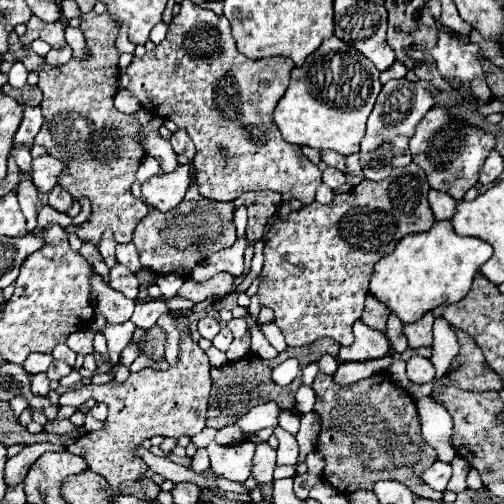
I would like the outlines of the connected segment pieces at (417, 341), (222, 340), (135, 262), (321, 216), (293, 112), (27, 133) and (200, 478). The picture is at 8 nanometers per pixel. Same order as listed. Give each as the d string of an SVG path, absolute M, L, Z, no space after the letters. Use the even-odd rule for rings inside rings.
M430 313L412 325L404 325L404 335L408 339L408 345L414 349L430 347L432 345L432 323L434 323L434 317Z
M222 327L220 333L212 339L212 345L214 345L216 349L220 349L220 351L228 351L232 339L234 339L234 337L232 337L232 331L230 331L228 327Z
M134 243L118 245L118 247L116 247L116 257L118 257L118 263L124 265L124 267L128 267L132 273L142 271L142 263L140 263L138 249L134 247Z
M410 163L408 167L398 167L392 171L384 181L374 183L364 179L352 191L336 195L328 205L318 201L304 205L300 211L292 211L288 219L278 219L268 229L258 299L262 307L270 307L274 311L274 323L286 337L288 347L302 347L320 337L332 337L340 345L352 343L352 325L362 315L374 263L380 261L386 253L392 253L404 235L430 231L436 223L428 205L428 191L430 185L426 181L426 173L420 171L416 163Z
M338 37L324 39L324 43L318 47L318 51L314 55L310 55L302 67L292 69L290 87L284 93L284 97L280 99L280 103L276 105L274 121L276 121L282 137L288 143L294 143L300 147L308 145L308 147L316 147L316 149L332 149L342 155L358 153L360 141L366 135L368 115L382 89L378 77L380 77L380 71L374 67L374 63L370 59L366 59L364 55L360 55L354 47L340 41Z
M24 107L24 119L22 119L20 129L16 131L14 145L16 145L16 147L20 147L20 145L32 147L34 137L38 135L42 123L44 123L44 117L42 117L40 107Z
M137 447L135 452L145 461L154 473L160 474L174 483L188 481L197 484L200 488L218 487L214 480L207 478L204 474L196 473L193 470L176 464L165 457L155 456L145 447Z

